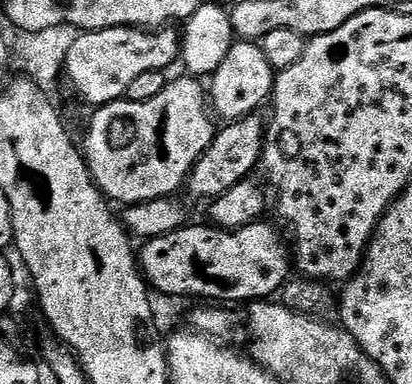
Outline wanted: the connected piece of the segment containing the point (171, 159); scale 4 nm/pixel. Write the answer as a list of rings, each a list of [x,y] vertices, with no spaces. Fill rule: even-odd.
[[[180,76],[174,80],[166,81],[163,92],[159,92],[159,96],[154,96],[146,102],[130,102],[128,100],[118,100],[108,102],[105,106],[96,107],[92,111],[93,119],[89,122],[89,127],[85,130],[85,146],[83,142],[83,159],[85,165],[89,168],[89,175],[92,178],[93,185],[105,195],[110,203],[116,204],[121,202],[122,207],[134,206],[140,202],[150,202],[156,198],[168,198],[178,193],[177,189],[184,187],[189,181],[189,174],[193,171],[193,165],[199,160],[199,156],[203,156],[203,152],[207,152],[207,148],[211,144],[215,133],[214,119],[211,117],[210,107],[207,105],[207,90],[198,79],[192,76]]]

